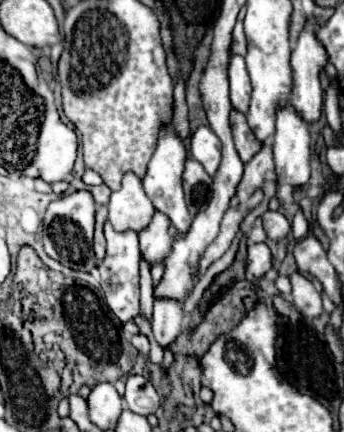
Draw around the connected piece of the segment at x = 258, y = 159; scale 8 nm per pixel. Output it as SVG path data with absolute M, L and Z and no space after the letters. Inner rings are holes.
M262 146L262 150L244 166L244 176L236 188L236 194L240 194L240 192L252 194L256 188L260 188L264 184L264 176L268 170L274 170L272 148Z

